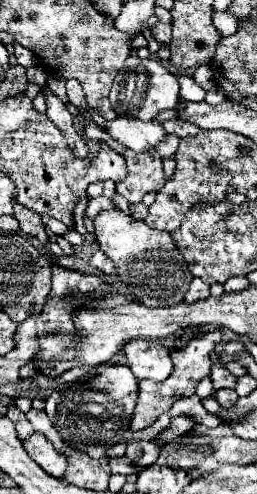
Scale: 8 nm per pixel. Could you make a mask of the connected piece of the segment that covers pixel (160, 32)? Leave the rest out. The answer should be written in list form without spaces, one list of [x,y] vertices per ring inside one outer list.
[[[160,21],[150,29],[150,33],[152,33],[152,37],[154,37],[158,43],[162,43],[162,45],[168,45],[170,39],[172,39],[172,27],[170,27],[170,25],[164,25],[164,23],[160,23]]]

